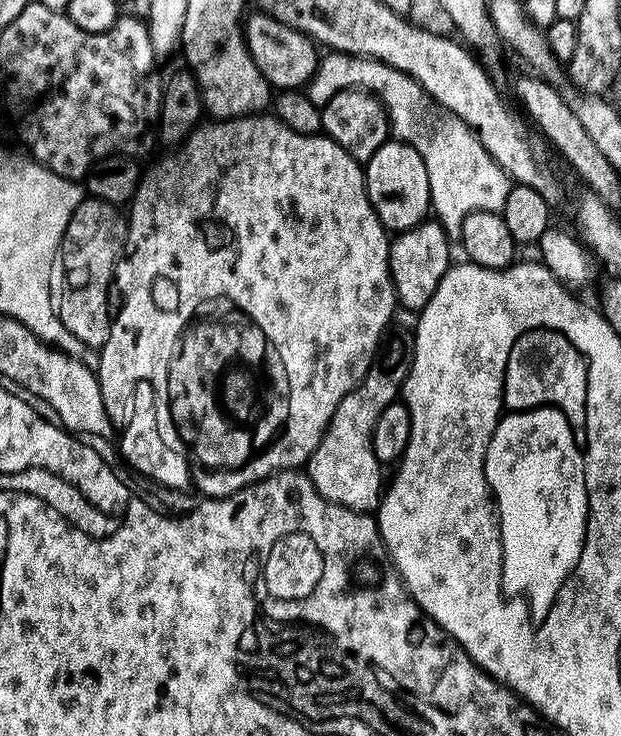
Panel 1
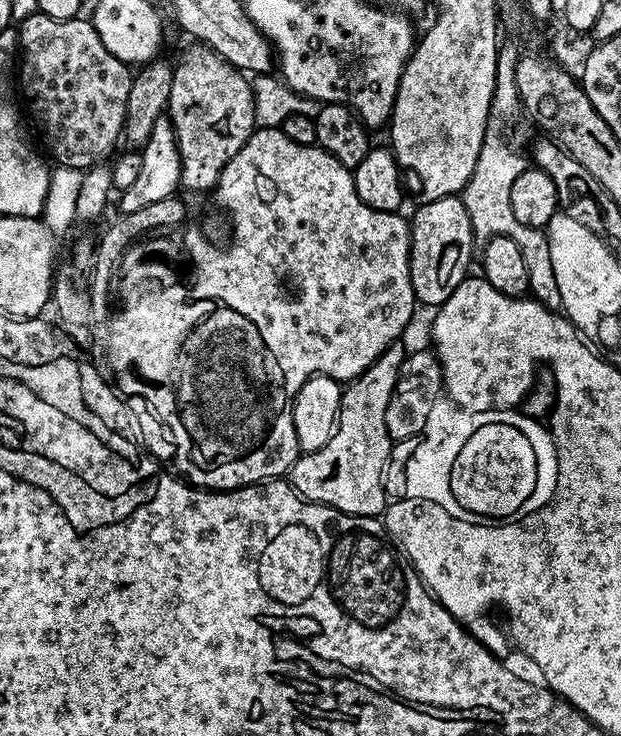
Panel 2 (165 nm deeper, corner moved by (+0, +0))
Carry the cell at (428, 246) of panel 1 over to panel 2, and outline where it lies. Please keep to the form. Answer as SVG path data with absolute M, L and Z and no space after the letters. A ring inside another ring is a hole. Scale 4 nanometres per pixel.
M459 195L438 198L437 200L424 200L421 208L410 216L412 241L410 242L410 282L414 286L414 294L421 305L432 304L439 306L454 294L454 290L469 275L468 263L472 260L472 223L470 214L466 214L466 206Z

